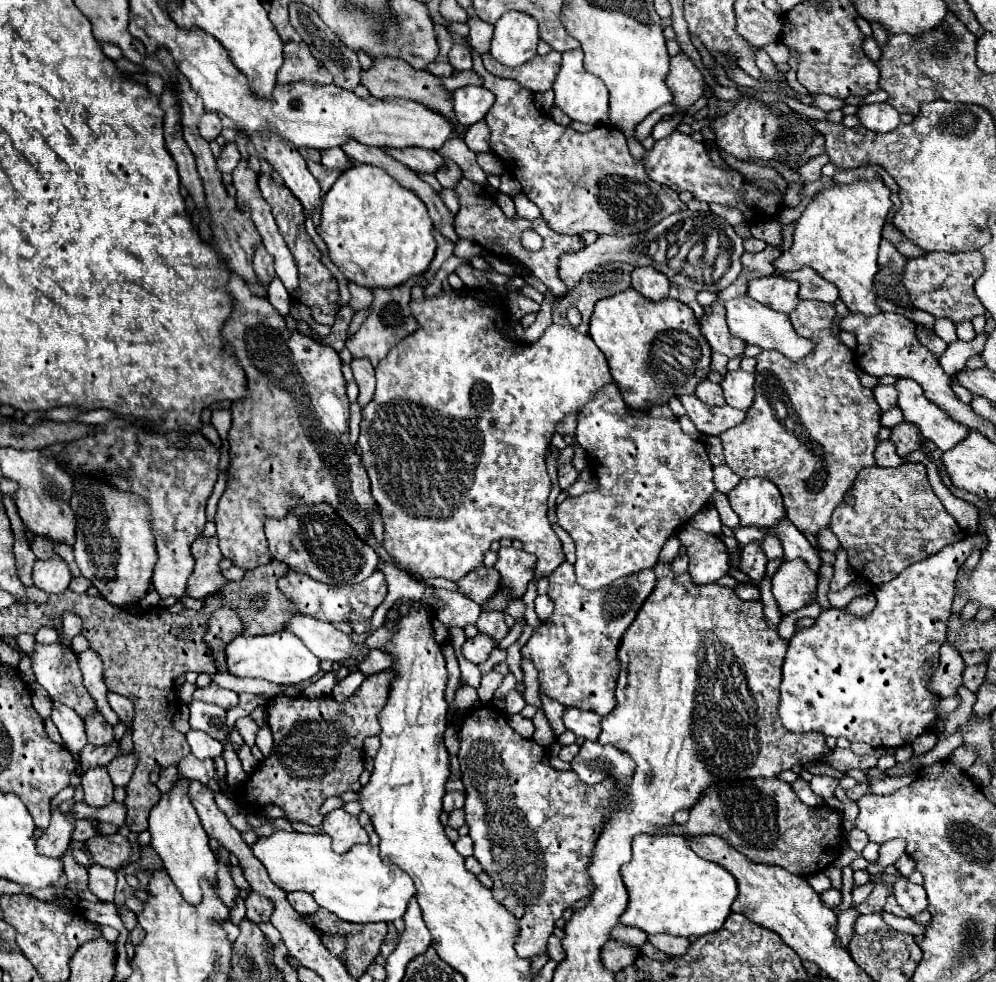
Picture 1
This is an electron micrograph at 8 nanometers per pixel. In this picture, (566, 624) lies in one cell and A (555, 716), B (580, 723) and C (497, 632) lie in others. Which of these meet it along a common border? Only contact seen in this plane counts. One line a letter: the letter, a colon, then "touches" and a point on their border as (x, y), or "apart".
A: touches (551, 698)
B: touches (584, 709)
C: apart

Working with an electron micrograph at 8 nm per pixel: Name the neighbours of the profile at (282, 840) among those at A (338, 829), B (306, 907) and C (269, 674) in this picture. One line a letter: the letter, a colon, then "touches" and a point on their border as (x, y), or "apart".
A: touches (344, 851)
B: touches (307, 893)
C: apart

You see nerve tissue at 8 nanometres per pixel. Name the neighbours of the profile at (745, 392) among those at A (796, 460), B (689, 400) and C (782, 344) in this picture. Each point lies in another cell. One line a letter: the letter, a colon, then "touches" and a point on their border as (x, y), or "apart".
A: touches (754, 391)
B: touches (736, 407)
C: apart

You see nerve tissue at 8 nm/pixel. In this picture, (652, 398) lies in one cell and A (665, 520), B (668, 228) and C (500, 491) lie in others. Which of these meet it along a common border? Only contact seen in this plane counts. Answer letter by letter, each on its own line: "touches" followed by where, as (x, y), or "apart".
A: touches (621, 394)
B: touches (656, 270)
C: touches (603, 355)

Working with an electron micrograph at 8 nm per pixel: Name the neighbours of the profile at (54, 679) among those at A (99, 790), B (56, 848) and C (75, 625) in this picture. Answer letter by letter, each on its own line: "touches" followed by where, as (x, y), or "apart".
A: apart
B: apart
C: touches (63, 646)

